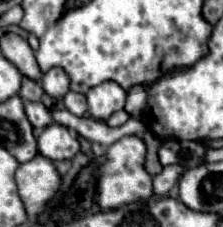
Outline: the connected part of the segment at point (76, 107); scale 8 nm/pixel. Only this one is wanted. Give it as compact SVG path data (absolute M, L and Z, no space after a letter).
M69 91L69 93L63 97L63 105L65 105L65 109L69 109L73 115L83 115L83 113L87 111L87 99L85 99L85 95L81 95L81 93Z

